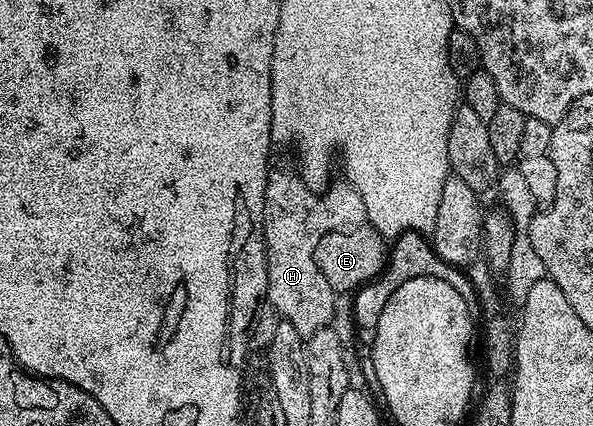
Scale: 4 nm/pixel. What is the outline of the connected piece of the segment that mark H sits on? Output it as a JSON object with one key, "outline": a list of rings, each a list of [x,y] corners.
{"outline":[[[274,170],[266,177],[266,197],[262,211],[262,237],[266,243],[266,269],[268,270],[266,296],[268,304],[270,300],[271,306],[279,312],[277,315],[281,319],[292,322],[292,326],[296,326],[296,330],[303,338],[316,334],[316,330],[327,327],[334,319],[336,293],[332,290],[332,286],[328,286],[328,278],[324,278],[324,274],[320,274],[316,266],[314,257],[316,245],[320,242],[320,238],[324,238],[324,234],[345,232],[352,228],[363,227],[367,223],[364,198],[350,183],[341,183],[331,183],[329,187],[322,190],[327,190],[327,192],[322,192],[317,196],[314,193],[317,191],[307,184],[297,171],[277,172]]]}

